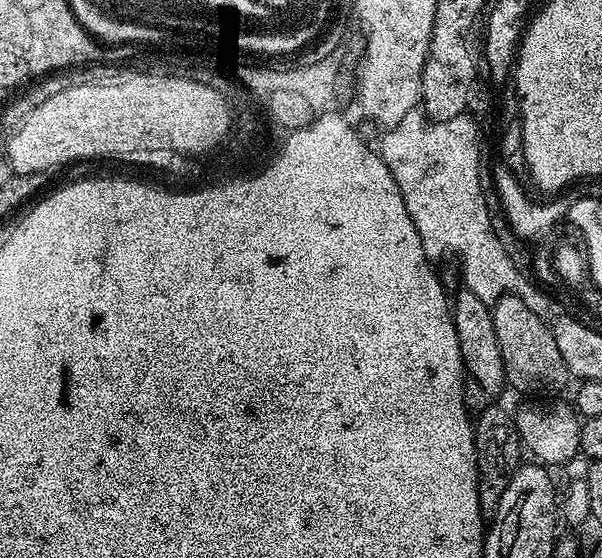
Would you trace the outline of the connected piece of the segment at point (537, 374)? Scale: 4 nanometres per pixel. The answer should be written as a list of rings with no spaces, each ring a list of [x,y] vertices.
[[[511,294],[498,298],[491,309],[494,334],[498,334],[498,350],[502,350],[505,381],[520,392],[548,392],[551,388],[562,387],[570,373],[562,362],[549,321],[544,321],[540,312],[530,310],[522,298]]]

